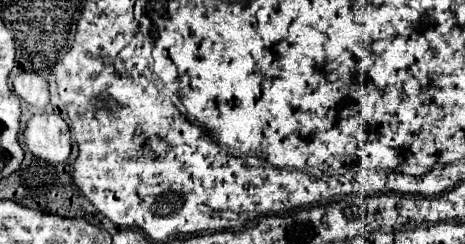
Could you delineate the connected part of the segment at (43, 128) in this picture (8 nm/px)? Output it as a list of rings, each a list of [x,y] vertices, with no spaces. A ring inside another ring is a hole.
[[[38,112],[24,128],[26,148],[48,162],[64,162],[70,156],[70,128],[60,114]]]

